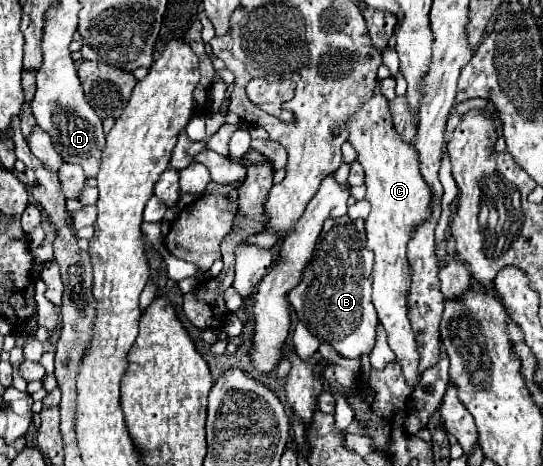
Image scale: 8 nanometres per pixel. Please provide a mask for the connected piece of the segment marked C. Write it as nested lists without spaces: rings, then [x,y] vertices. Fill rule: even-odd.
[[[380,83],[374,89],[374,95],[360,107],[348,121],[346,129],[350,133],[348,141],[358,153],[358,161],[366,173],[366,195],[372,211],[366,221],[368,249],[374,251],[374,269],[372,269],[372,303],[378,311],[378,319],[388,333],[388,345],[394,351],[398,363],[402,365],[406,381],[418,385],[418,345],[410,329],[408,307],[406,307],[406,289],[410,287],[410,265],[406,259],[406,245],[412,237],[412,231],[424,223],[430,215],[430,189],[424,183],[418,169],[418,153],[410,143],[404,143],[396,135],[392,115],[388,109],[388,99],[380,93]]]

